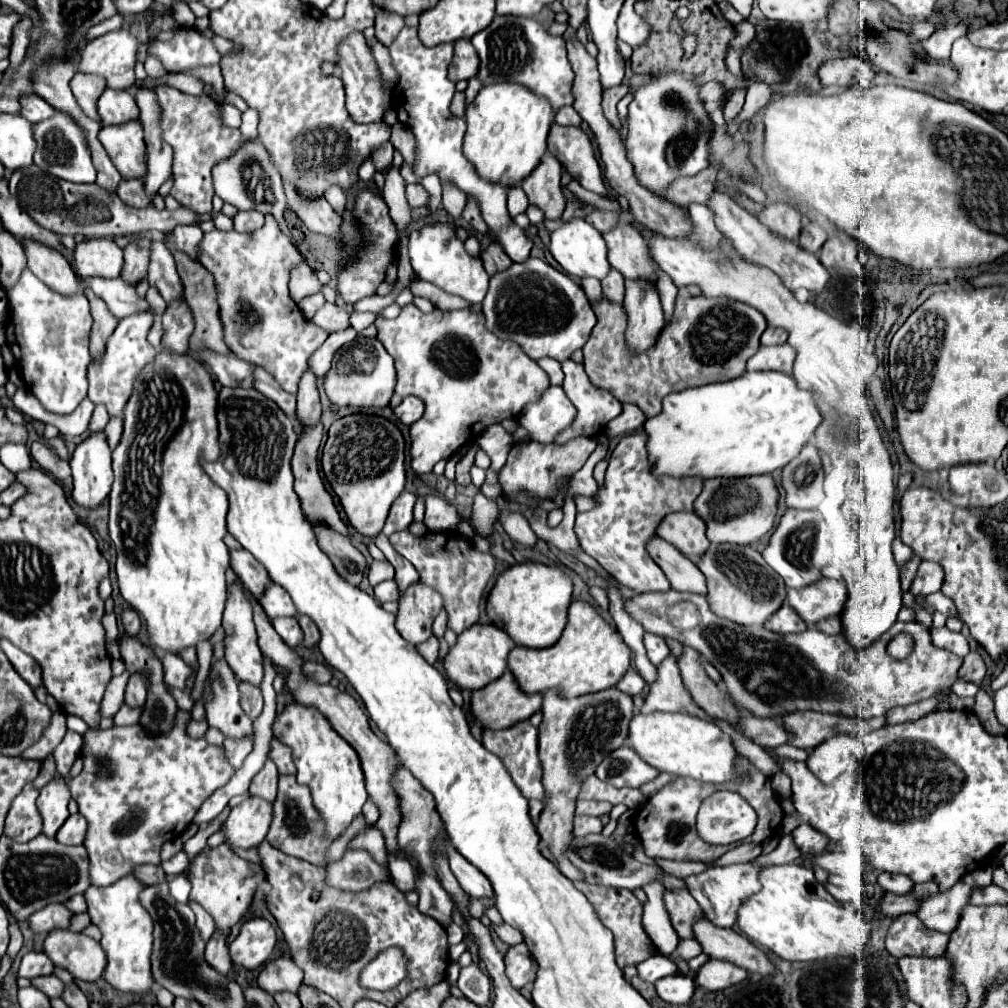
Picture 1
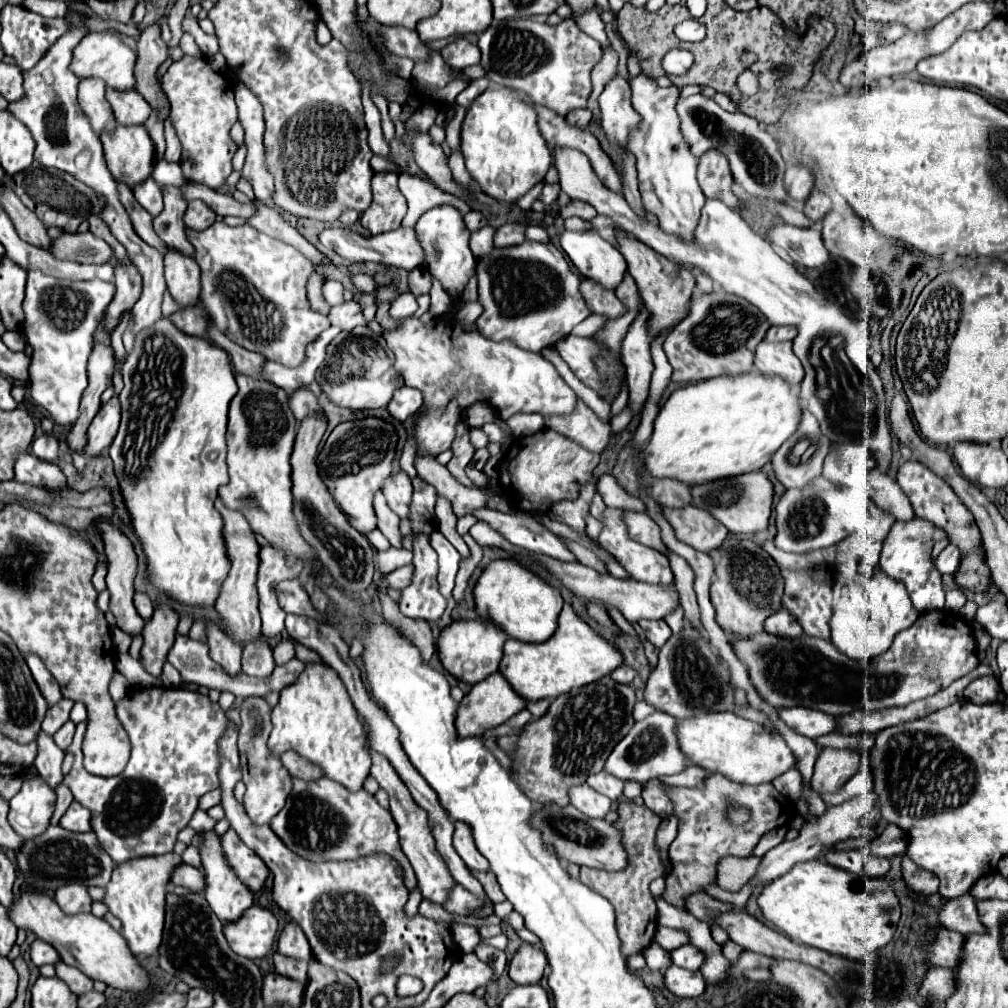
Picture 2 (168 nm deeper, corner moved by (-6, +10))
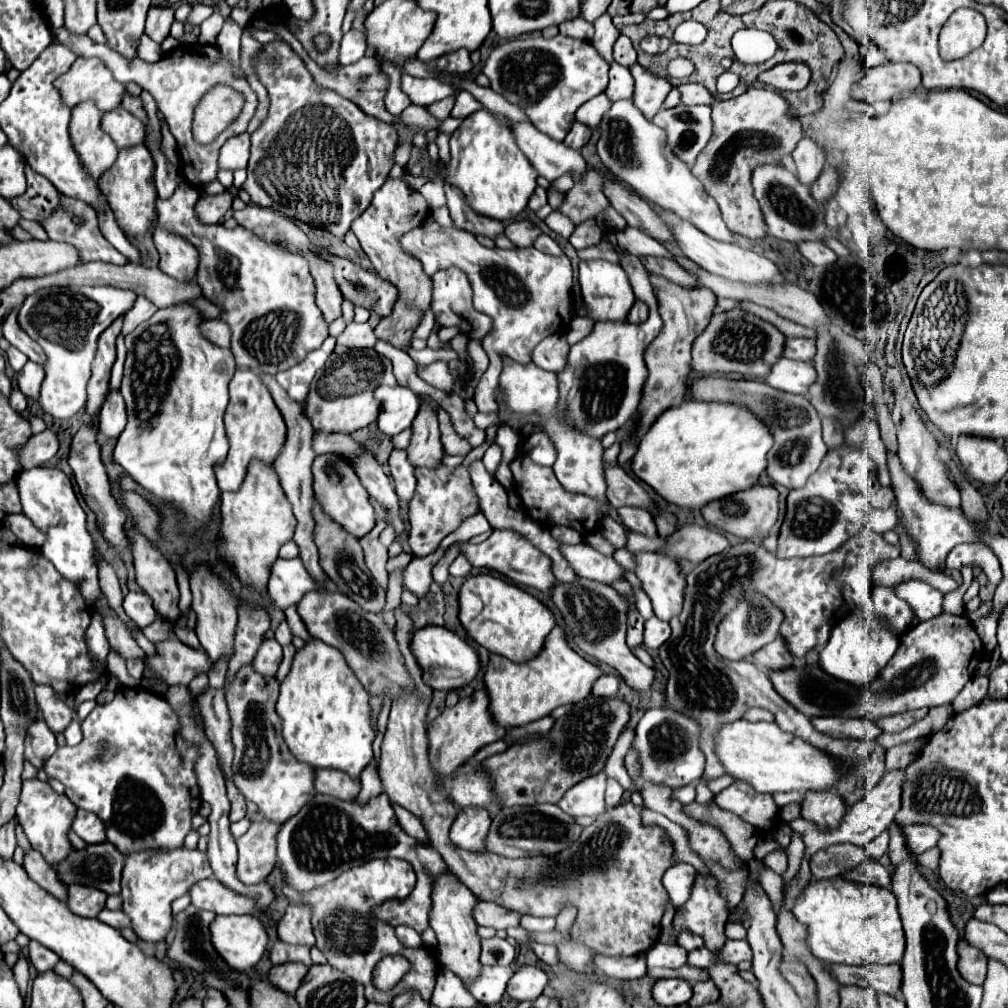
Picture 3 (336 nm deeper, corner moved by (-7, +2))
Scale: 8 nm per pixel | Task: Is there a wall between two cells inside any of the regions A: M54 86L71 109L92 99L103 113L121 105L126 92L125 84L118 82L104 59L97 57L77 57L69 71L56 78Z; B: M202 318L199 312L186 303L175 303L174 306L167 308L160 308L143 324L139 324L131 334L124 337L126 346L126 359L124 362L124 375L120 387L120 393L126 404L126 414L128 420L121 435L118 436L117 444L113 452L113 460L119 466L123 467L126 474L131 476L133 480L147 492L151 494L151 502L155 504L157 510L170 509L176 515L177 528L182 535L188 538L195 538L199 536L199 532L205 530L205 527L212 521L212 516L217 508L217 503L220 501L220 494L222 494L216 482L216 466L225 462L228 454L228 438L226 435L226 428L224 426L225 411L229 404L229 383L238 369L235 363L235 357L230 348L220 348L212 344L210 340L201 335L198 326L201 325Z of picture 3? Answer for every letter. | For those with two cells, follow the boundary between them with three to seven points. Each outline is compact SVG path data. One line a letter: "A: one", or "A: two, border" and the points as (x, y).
A: one
B: one

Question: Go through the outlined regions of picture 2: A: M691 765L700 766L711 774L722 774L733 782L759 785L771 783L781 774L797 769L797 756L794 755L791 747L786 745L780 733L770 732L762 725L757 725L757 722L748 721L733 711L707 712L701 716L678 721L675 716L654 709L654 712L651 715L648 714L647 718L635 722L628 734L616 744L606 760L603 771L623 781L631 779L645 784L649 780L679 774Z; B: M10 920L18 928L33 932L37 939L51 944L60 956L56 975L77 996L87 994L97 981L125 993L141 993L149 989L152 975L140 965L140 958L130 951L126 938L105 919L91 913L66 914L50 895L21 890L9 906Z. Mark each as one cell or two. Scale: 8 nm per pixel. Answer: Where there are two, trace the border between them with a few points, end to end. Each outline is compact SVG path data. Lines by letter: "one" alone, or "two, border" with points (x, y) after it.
A: two, border (679, 721), (676, 724), (676, 740), (679, 743), (679, 748), (691, 764)
B: two, border (61, 961), (73, 965), (95, 982)

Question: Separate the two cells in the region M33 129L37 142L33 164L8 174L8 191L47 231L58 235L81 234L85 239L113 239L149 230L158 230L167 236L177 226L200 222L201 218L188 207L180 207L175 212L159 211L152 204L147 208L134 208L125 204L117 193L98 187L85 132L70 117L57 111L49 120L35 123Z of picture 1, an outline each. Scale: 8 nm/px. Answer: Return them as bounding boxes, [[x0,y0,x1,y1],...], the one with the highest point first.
[[33,111,96,183],[8,164,201,239]]

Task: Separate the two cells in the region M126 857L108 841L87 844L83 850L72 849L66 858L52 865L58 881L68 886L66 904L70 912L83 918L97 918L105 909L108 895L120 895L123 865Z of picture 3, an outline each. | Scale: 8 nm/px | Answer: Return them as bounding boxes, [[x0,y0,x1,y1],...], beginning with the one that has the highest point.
[[52,841,126,895],[66,885,107,918]]

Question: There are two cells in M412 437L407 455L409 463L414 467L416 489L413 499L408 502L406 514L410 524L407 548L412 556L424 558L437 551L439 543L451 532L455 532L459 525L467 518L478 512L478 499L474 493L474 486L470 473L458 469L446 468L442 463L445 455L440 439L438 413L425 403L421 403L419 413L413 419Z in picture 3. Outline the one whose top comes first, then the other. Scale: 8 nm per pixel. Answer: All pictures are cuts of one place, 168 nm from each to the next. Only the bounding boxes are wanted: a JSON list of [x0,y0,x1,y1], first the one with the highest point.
[[407,403,445,469],[406,463,478,558]]

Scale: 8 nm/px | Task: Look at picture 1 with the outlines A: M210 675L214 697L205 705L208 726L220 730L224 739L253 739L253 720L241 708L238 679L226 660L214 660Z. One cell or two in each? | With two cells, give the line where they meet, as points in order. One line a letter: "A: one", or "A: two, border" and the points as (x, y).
A: one

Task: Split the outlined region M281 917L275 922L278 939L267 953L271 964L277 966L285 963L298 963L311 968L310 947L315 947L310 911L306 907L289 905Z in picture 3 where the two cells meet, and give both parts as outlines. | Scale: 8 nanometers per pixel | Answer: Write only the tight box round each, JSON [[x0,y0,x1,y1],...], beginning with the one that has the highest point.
[[275,905,315,947],[267,939,313,969]]

